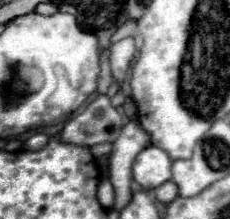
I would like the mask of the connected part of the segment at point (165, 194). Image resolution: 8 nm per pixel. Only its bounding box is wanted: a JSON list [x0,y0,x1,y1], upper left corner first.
[154,181,178,203]

